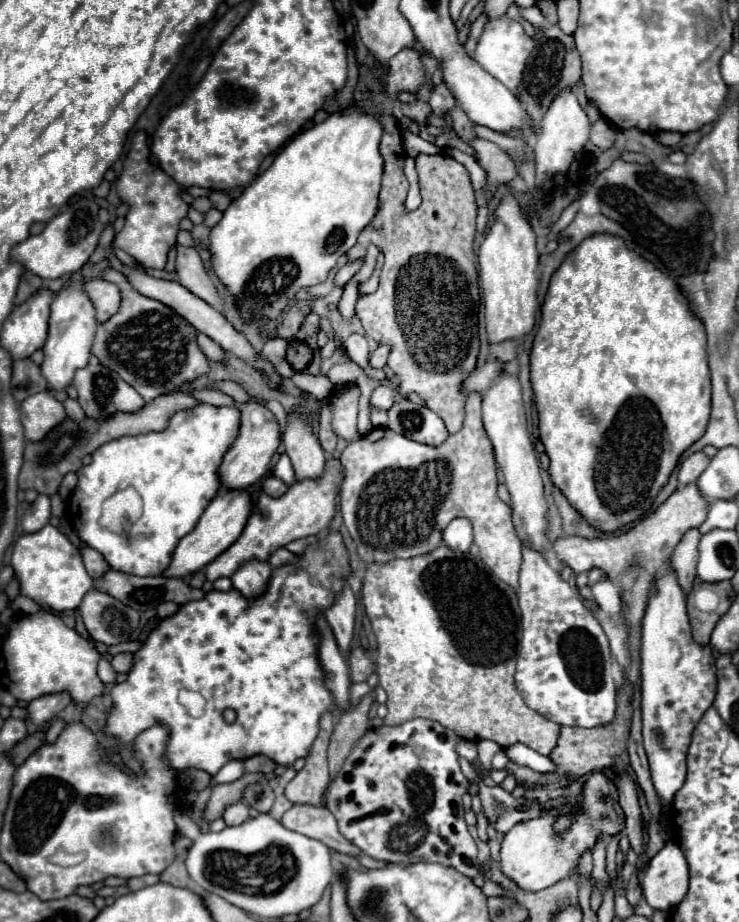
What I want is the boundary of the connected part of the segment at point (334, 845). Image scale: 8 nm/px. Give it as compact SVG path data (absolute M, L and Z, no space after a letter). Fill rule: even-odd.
M292 805L292 809L286 811L280 823L290 831L296 831L296 833L302 833L306 837L326 843L330 849L338 853L346 853L350 857L364 855L356 845L350 845L350 841L346 841L346 837L340 835L334 815L326 807Z

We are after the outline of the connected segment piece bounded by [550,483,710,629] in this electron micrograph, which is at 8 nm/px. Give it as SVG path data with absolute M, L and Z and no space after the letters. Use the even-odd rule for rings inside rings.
M690 483L678 491L674 491L664 505L660 505L652 515L642 519L638 525L634 525L628 533L618 537L598 537L598 539L582 539L582 537L560 537L554 541L552 553L554 557L568 565L574 573L588 571L592 567L600 567L608 573L610 581L622 587L622 601L624 601L624 617L630 629L640 627L640 619L646 609L648 591L652 585L652 577L660 571L660 567L670 561L670 553L674 553L674 547L684 537L684 533L692 527L700 527L708 515L710 503L702 493L698 493L698 485ZM630 597L634 599L632 605L628 605Z

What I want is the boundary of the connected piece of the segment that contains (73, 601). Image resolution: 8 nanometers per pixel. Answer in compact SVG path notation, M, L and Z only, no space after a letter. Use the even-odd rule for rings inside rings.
M46 525L36 533L24 533L16 543L10 557L14 577L20 583L20 593L36 601L40 607L48 607L54 613L74 611L82 597L94 587L92 577L88 577L78 549L54 527Z

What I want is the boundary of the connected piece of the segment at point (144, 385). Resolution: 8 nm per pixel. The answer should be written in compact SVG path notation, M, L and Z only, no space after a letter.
M122 289L118 313L96 329L92 355L100 365L118 373L142 395L144 401L150 403L154 397L180 391L184 383L192 383L196 377L210 371L210 361L200 349L196 337L198 331L168 305L144 297L134 289Z

